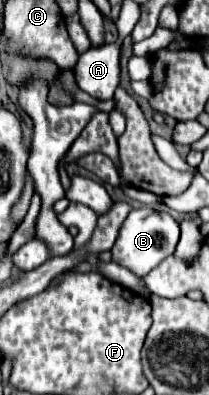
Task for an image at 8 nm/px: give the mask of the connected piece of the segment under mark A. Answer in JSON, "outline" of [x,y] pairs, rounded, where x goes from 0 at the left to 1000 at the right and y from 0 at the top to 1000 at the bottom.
{"outline":[[[569,116],[435,119],[354,170],[373,220],[464,253],[531,253],[569,213]]]}

